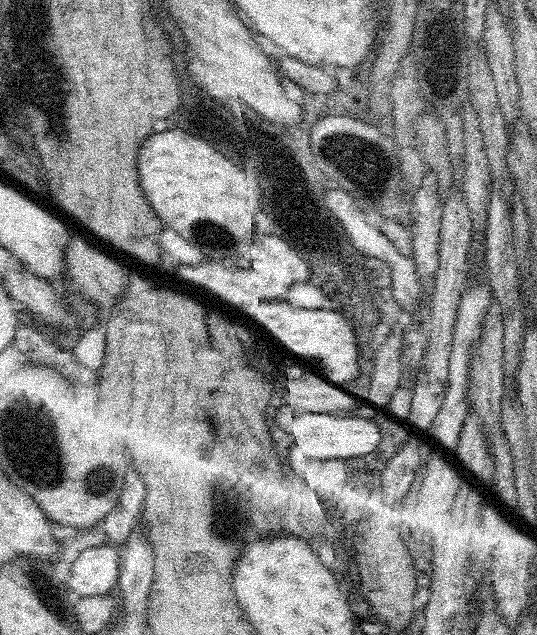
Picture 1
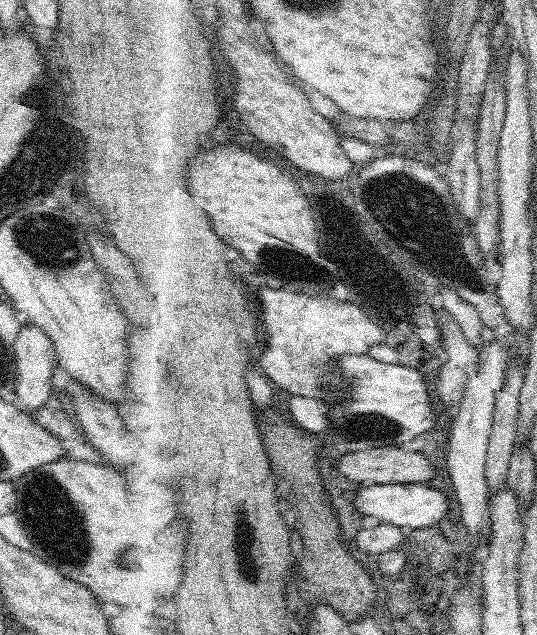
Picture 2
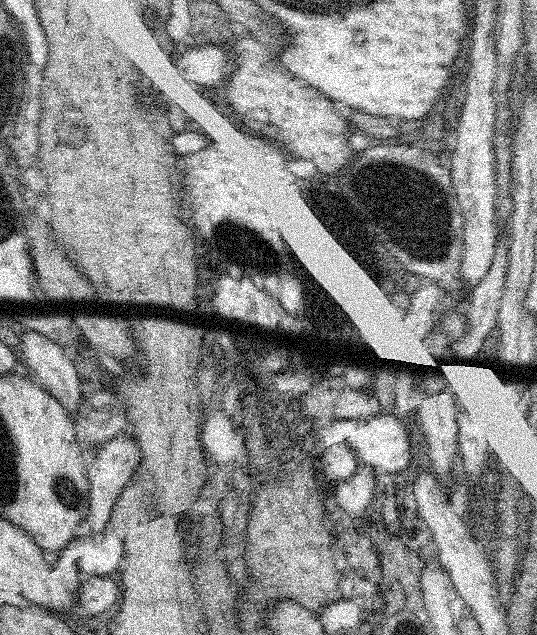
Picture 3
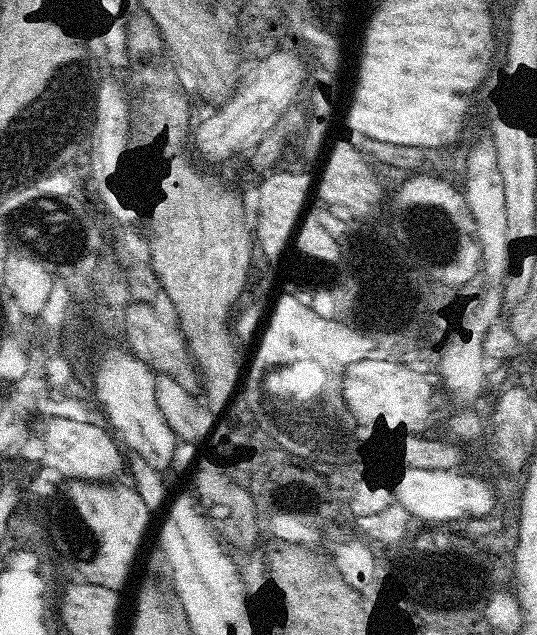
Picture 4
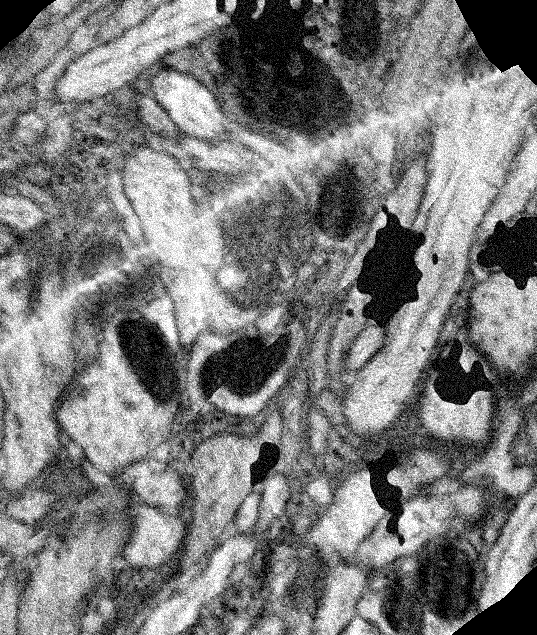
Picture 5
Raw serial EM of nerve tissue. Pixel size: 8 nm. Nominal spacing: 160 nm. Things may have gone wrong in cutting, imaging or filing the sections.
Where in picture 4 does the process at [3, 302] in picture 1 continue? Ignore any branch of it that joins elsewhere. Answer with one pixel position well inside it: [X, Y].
[30, 285]

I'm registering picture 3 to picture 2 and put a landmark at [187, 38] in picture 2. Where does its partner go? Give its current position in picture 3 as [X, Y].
[172, 25]

